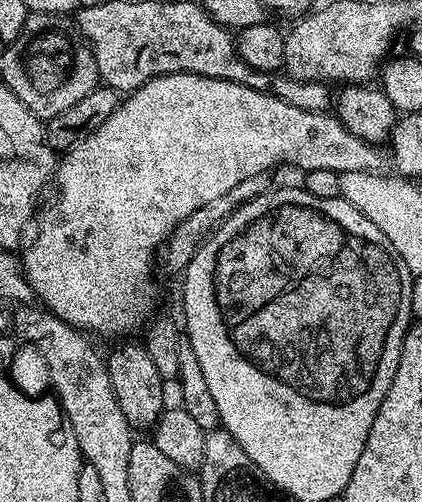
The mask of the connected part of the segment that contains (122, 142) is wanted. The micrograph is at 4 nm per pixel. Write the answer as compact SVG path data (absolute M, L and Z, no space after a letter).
M176 72L175 74L163 74L151 78L143 86L134 88L118 103L117 108L87 138L80 140L74 148L60 157L55 169L55 185L57 189L53 197L40 205L35 216L35 228L37 224L37 237L29 244L29 249L23 255L23 271L25 280L29 283L29 291L34 297L42 300L48 311L57 316L63 322L67 322L72 328L86 334L98 332L101 336L117 336L113 338L125 338L128 332L140 329L158 311L157 308L157 284L149 275L153 272L153 255L162 251L166 240L172 236L174 230L195 210L207 206L215 198L223 198L227 190L235 190L239 182L243 182L252 176L263 176L272 173L276 164L290 164L293 168L301 168L302 173L311 170L335 170L342 174L347 172L365 172L369 164L369 152L371 146L366 140L359 139L351 130L341 125L336 115L329 112L308 112L299 110L287 102L283 102L277 96L270 96L267 92L260 92L246 84L229 82L219 78L207 77L203 74L191 74L190 72Z

